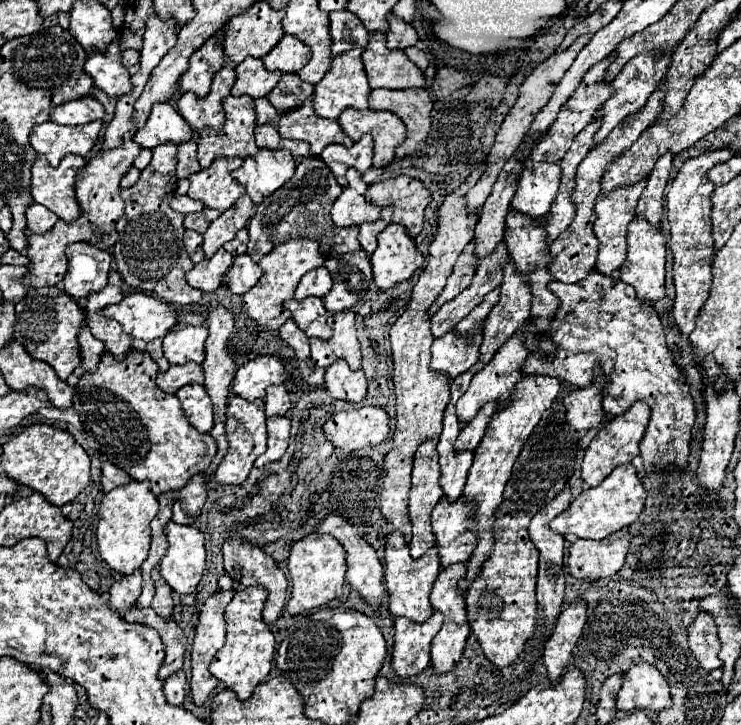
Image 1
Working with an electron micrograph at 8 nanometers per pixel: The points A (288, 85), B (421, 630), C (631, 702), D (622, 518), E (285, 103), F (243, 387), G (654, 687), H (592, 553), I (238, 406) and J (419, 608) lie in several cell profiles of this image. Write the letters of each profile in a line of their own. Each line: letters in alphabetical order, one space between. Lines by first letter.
A E
B
C G
D
F
H
I
J

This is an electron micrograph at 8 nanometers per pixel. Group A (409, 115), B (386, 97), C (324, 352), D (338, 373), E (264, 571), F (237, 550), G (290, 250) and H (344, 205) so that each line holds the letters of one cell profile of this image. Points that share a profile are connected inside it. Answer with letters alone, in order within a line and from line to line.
A B
C
D
E F
G
H

